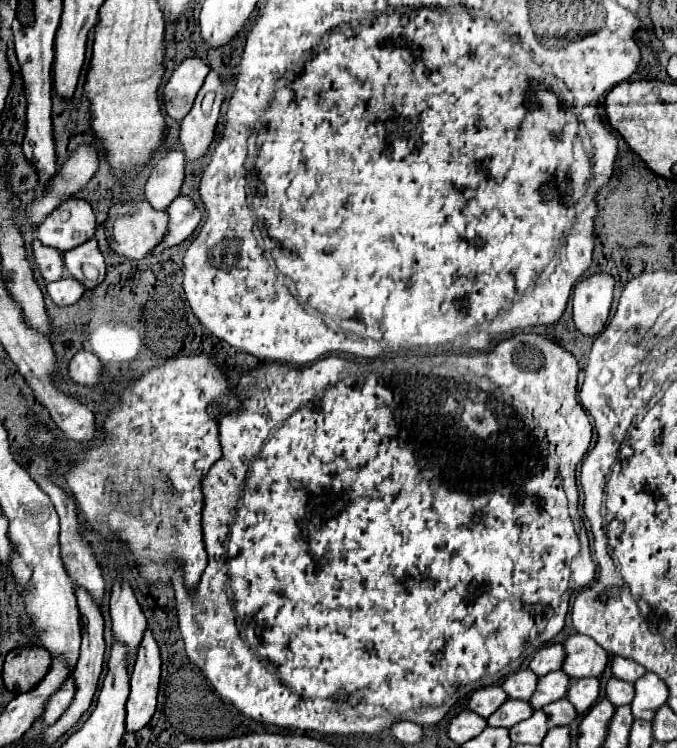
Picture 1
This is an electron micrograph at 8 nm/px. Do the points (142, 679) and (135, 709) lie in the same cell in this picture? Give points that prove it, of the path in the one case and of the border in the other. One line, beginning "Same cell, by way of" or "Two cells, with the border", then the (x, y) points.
Same cell, by way of (140, 694)

